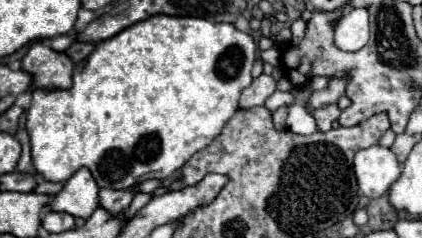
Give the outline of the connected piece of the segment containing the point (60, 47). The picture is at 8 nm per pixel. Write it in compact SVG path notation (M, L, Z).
M73 33L73 35L59 35L59 37L53 37L53 39L47 41L47 45L51 45L51 49L55 49L55 51L67 51L73 41L75 41L75 33Z

